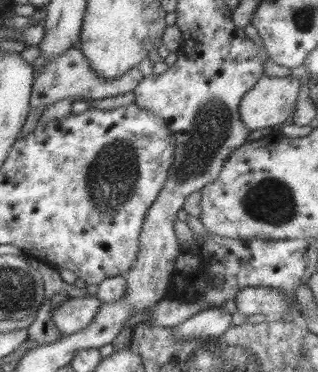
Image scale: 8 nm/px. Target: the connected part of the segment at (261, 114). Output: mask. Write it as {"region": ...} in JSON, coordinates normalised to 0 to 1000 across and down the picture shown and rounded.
{"region":[[[824,199],[745,282],[745,306],[774,347],[852,344],[912,315],[934,269],[937,210]]]}

